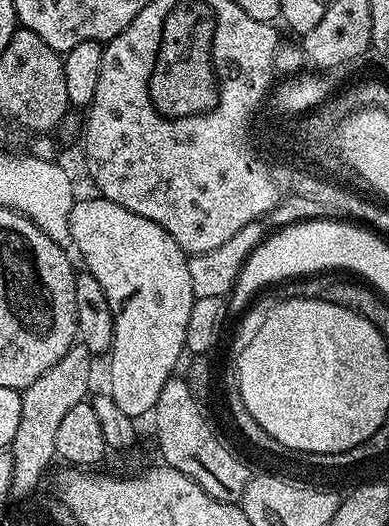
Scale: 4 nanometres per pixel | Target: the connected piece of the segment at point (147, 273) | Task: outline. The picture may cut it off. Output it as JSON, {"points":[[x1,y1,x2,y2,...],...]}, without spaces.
{"points":[[80,197,67,217,71,246,79,249,87,265,84,266,86,273,95,276,97,284,105,288,105,300,109,300,109,308,113,312,113,344,109,359,111,374,119,382,109,387,111,399,121,412,125,412,125,416,139,420,142,414,150,415,154,411,161,388,176,373,175,365,185,354,185,328,196,299,193,283,189,281,188,255,183,253,173,236,153,224,153,220,145,220,145,216,137,216,137,212,129,212,129,208,121,208,121,204,113,204,108,198,94,197]]}

